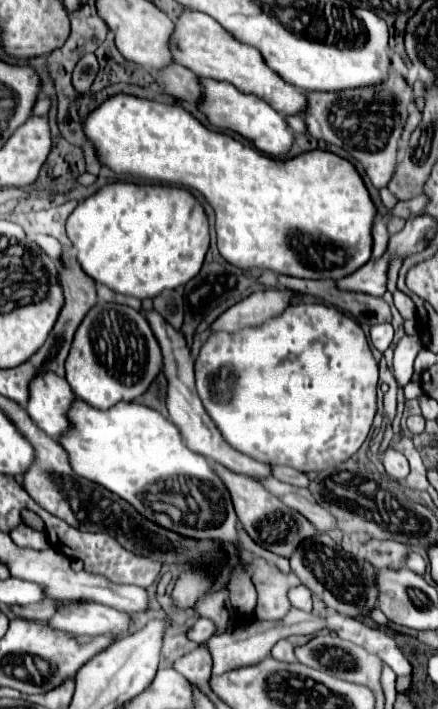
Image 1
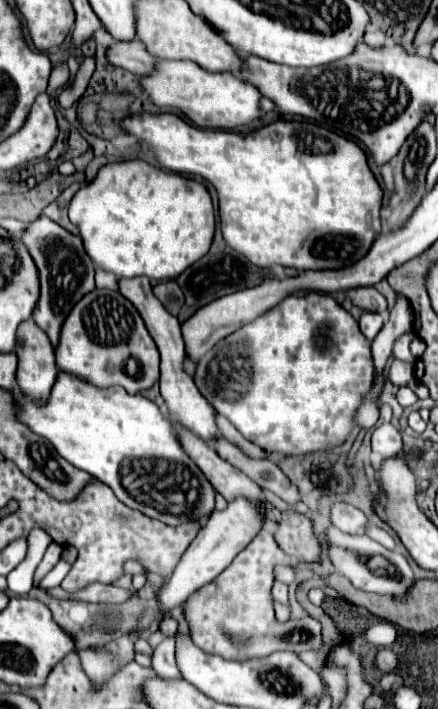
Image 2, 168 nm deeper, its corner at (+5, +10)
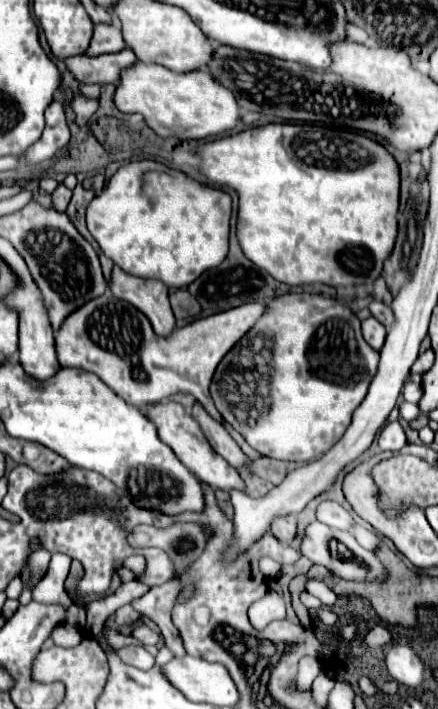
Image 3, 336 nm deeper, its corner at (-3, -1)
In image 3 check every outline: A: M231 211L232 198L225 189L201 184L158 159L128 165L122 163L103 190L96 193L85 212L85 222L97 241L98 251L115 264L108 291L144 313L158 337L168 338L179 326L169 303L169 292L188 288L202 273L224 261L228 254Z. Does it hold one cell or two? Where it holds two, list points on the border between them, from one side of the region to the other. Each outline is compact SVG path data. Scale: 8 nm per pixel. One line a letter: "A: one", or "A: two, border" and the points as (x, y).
A: two, border (115, 263), (125, 272), (135, 276), (160, 280), (170, 290)

